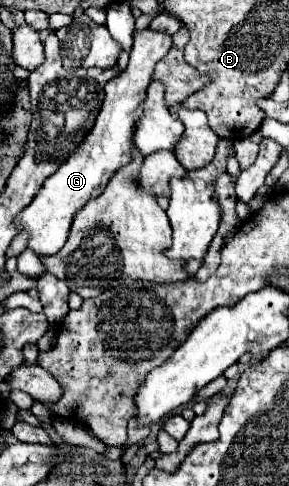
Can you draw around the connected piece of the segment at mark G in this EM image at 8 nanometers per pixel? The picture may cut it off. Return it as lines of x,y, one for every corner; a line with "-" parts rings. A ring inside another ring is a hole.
149,27
133,33
133,49
131,49
129,65
127,65
127,69
119,77
115,77
113,81
109,81
105,85
105,99
103,99
101,111
99,111
99,115
97,115
89,135
85,135
85,143
81,143
81,147
75,147
69,153
71,157
65,159
65,163
41,185
41,191
37,191
33,201
17,215
17,223
23,225
23,231
27,231
31,235
29,249
33,249
39,257
53,255
53,253
57,253
65,245
73,215
89,199
95,199
97,195
103,193
103,189
107,187
107,181
113,177
113,171
117,171
117,167
125,167
125,163
129,163
129,155
133,155
133,133
135,133
137,119
141,117
141,103
145,101
145,91
147,91
149,83
151,83
151,75
153,75
153,69
155,69
157,61
165,57
165,53
169,51
171,43
173,41
171,41
169,33
155,31
155,29
149,29

